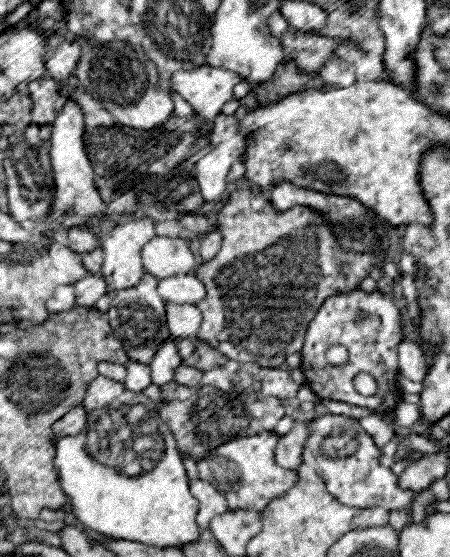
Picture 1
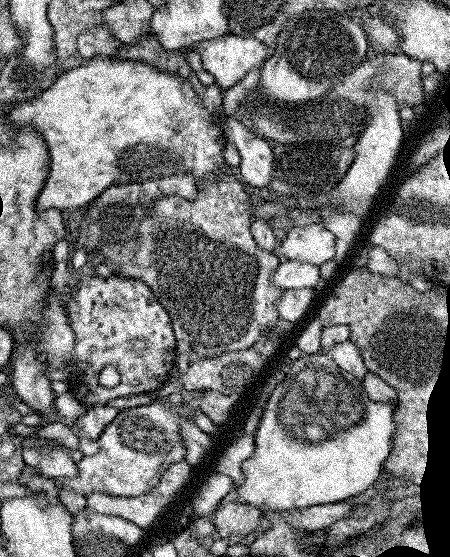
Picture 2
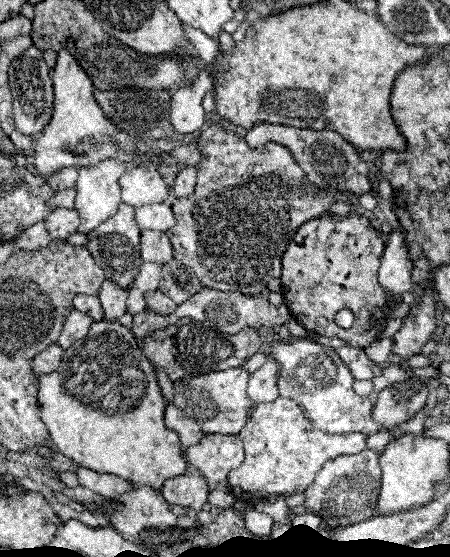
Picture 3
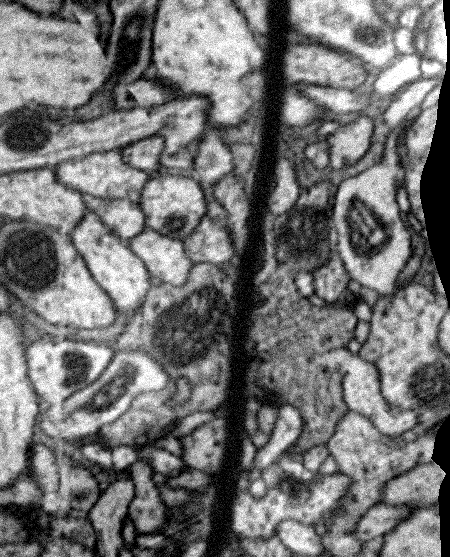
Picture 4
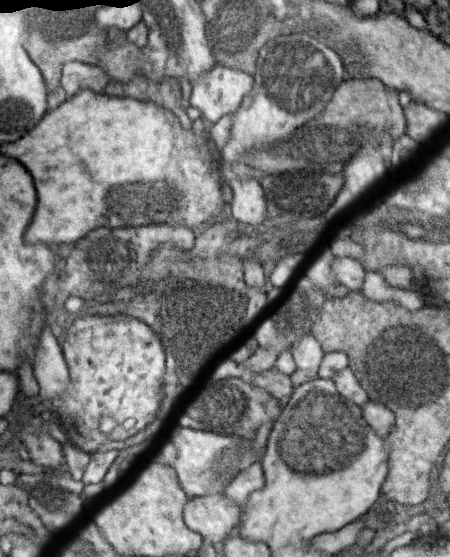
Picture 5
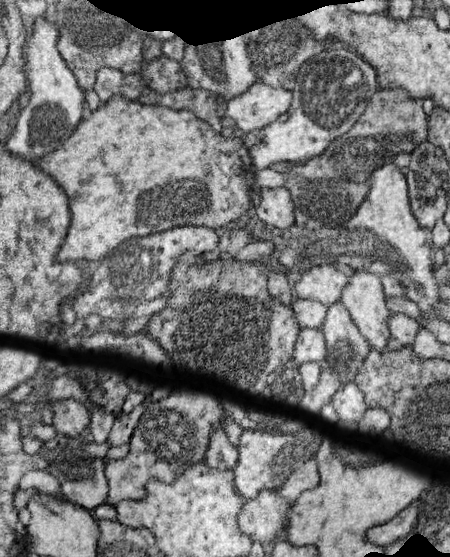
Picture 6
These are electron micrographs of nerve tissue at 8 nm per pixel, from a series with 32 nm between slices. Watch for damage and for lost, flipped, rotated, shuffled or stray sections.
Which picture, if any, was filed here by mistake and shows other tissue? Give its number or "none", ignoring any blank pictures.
4

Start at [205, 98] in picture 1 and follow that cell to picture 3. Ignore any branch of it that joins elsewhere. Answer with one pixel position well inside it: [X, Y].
[199, 6]

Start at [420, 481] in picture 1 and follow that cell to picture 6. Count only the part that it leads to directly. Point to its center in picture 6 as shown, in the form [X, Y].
[83, 481]

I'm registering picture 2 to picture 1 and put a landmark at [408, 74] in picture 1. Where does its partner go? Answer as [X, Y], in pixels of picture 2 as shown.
[54, 60]

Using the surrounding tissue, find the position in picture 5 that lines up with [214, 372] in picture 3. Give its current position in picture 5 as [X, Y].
[206, 432]

